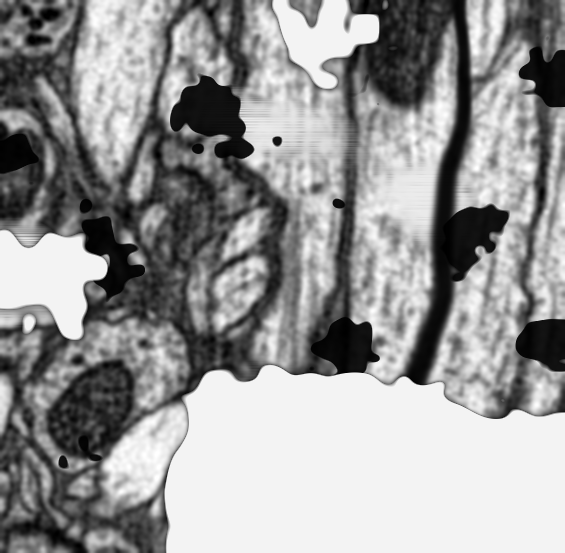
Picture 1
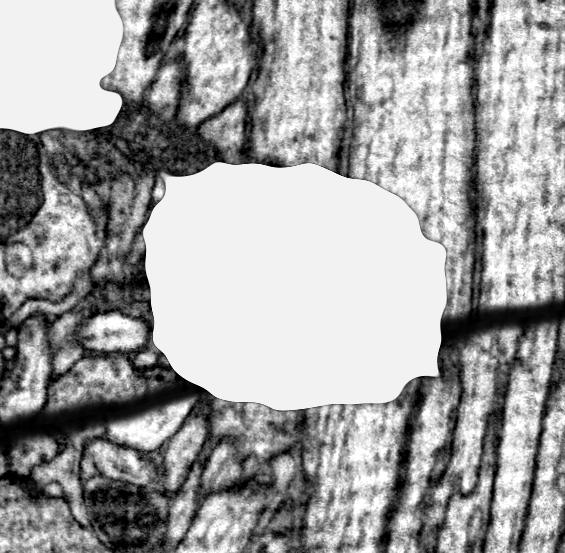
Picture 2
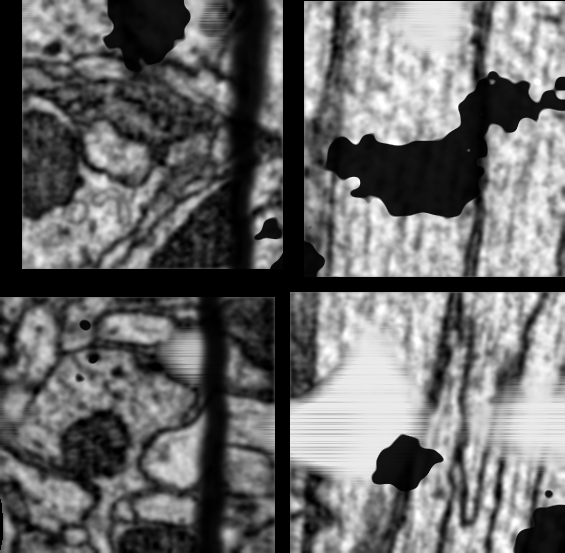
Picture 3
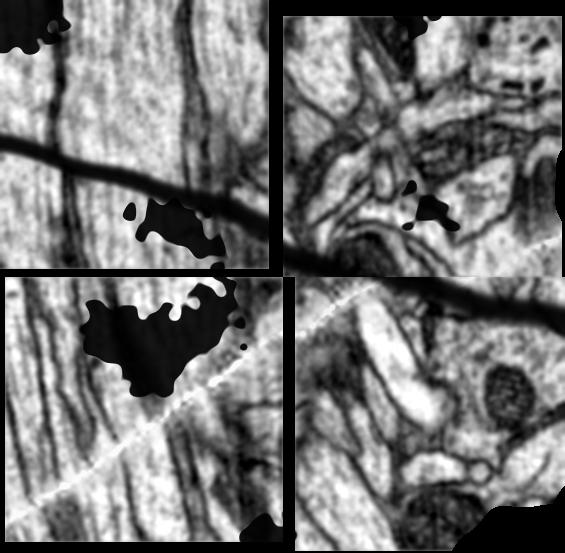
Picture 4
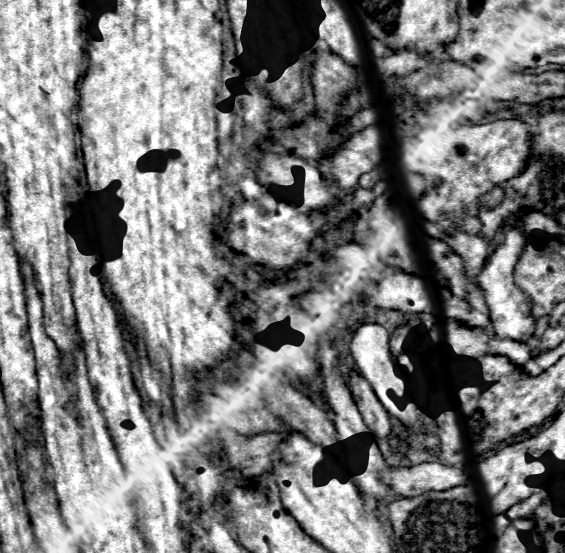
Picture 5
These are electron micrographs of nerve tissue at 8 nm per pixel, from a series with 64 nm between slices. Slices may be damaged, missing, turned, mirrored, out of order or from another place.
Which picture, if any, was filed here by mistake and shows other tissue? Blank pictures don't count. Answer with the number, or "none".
none

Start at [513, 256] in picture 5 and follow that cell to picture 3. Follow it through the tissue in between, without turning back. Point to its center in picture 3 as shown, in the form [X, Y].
[35, 344]

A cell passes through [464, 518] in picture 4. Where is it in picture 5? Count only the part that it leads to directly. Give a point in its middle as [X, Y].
[441, 532]

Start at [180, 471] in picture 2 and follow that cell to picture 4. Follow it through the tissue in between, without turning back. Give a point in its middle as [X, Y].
[388, 421]

